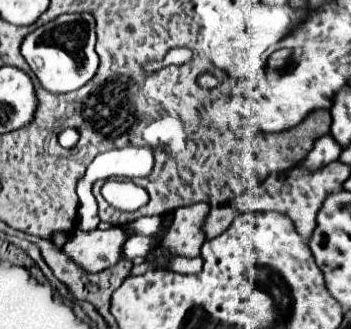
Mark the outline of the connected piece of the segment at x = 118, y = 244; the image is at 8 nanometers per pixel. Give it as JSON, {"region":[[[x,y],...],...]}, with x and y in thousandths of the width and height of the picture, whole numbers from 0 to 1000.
{"region":[[[339,690],[305,702],[271,696],[259,708],[231,708],[225,696],[214,696],[208,714],[197,714],[179,757],[248,824],[276,830],[305,812],[322,812],[333,793],[350,787],[350,745],[368,726],[368,714],[379,708],[350,702]]]}

